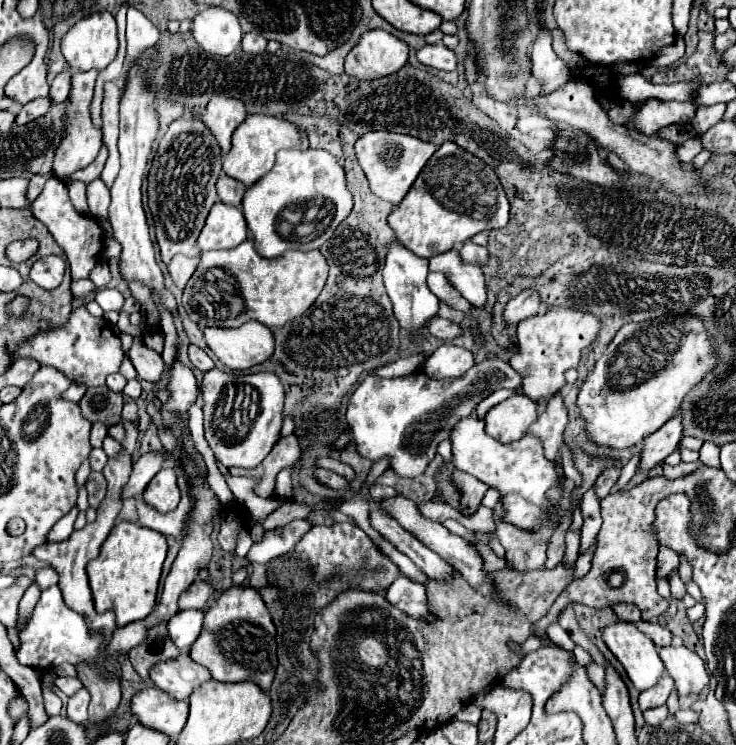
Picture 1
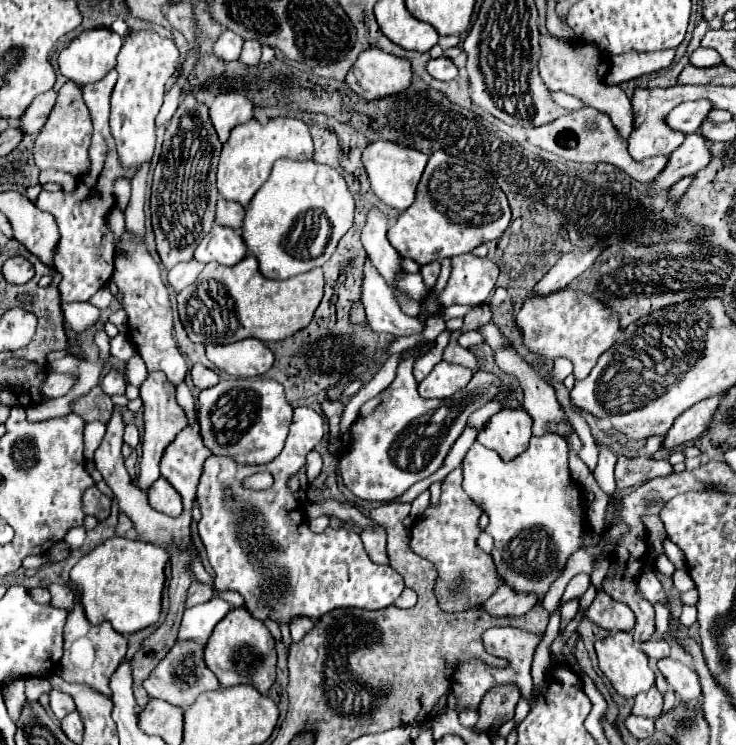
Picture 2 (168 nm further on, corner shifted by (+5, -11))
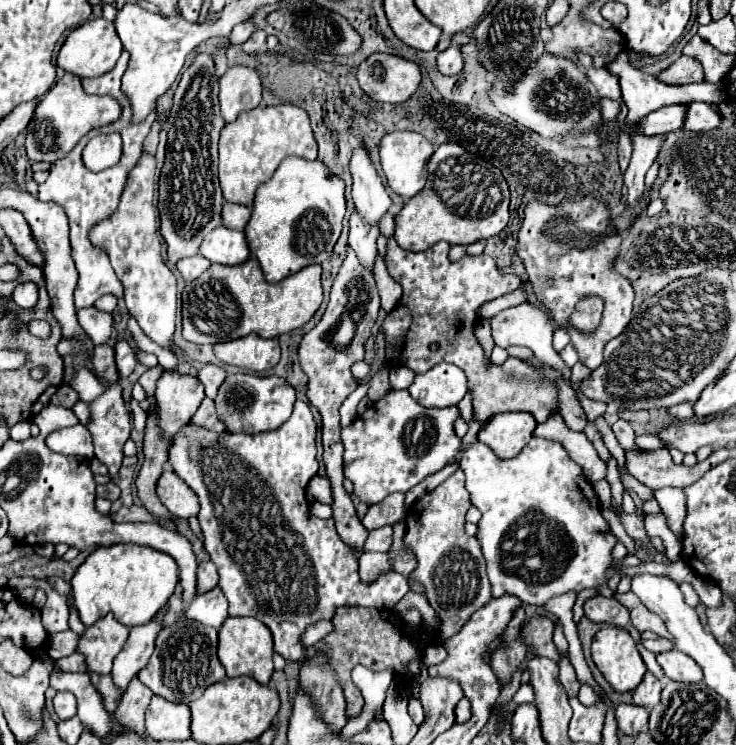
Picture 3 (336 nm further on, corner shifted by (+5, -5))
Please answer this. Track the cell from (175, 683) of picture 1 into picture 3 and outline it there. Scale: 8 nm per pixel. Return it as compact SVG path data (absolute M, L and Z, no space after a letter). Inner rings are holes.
M180 619L164 627L156 637L156 649L150 657L150 663L138 673L138 679L154 693L172 703L190 703L198 699L204 689L226 677L224 667L216 657L216 629L206 627L196 621Z

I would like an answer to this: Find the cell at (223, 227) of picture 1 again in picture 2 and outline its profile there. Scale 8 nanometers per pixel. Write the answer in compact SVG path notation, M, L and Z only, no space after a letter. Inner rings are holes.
M214 225L212 231L196 247L194 259L202 263L216 261L220 265L230 267L230 265L240 263L246 257L246 251L248 251L246 243L234 229Z

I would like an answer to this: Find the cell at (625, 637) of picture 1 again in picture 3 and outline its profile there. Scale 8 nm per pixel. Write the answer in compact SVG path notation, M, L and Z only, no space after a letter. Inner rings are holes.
M602 627L594 635L592 659L616 691L634 691L648 671L634 639L622 627Z

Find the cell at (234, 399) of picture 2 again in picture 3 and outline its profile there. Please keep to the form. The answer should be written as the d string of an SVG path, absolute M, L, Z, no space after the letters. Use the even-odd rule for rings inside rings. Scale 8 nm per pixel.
M236 373L226 377L222 389L218 389L214 405L218 409L218 419L226 425L228 433L262 433L284 425L290 419L294 401L294 387L282 377L252 377L250 373Z

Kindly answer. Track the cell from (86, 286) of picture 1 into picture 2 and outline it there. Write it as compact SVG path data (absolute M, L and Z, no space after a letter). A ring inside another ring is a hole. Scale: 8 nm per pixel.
M64 303L62 311L68 327L80 333L90 329L100 319L100 309L94 309L90 303Z

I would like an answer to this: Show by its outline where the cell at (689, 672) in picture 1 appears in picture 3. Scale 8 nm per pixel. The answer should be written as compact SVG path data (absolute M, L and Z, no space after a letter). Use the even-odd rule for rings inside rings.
M666 651L658 655L658 663L664 669L666 677L680 683L698 683L702 681L702 669L698 663L692 661L692 657L686 657L682 651Z

